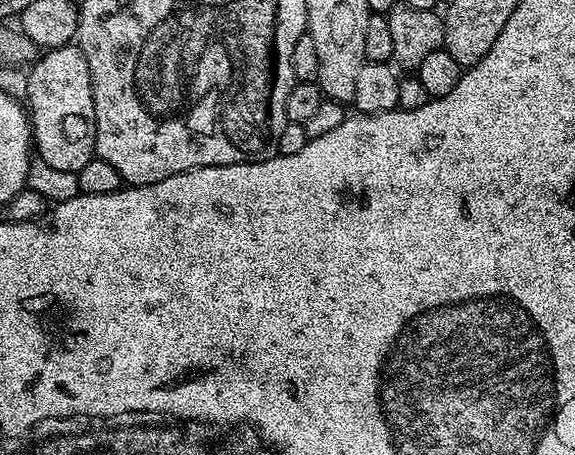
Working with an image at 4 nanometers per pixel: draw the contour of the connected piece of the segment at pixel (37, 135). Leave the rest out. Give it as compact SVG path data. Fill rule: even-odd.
M76 45L45 50L36 62L31 64L27 77L26 107L30 112L35 154L42 161L46 161L50 169L80 172L82 165L86 165L86 161L90 161L96 154L94 89L90 81L90 65L86 65L86 57Z

